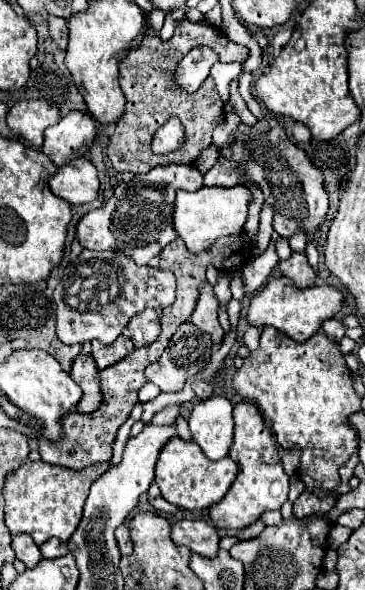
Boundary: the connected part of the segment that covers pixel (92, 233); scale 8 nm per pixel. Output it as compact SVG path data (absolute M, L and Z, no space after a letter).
M166 165L166 187L162 173L156 175L158 183L152 183L152 175L140 175L140 183L120 183L114 195L98 209L86 213L76 225L76 239L84 249L110 249L128 255L136 265L148 265L170 241L176 239L172 229L172 205L178 189L196 191L202 183L202 173L192 165Z

